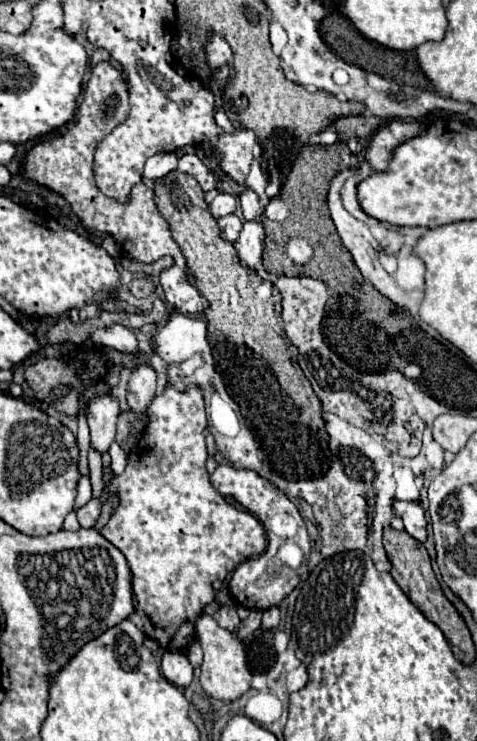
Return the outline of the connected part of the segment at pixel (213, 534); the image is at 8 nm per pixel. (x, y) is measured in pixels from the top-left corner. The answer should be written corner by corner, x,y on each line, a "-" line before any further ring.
164,387
148,407
148,425
136,449
130,451
126,471
122,475
114,475
102,495
102,501
106,501
114,491
120,495
120,505
112,513
102,535
128,559
132,589
138,599
136,611
130,619
146,637
156,639
168,651
186,651
188,643
194,639
194,623
202,615
202,607
214,601
212,583
222,581
242,561
252,555
260,555
266,549
264,525
252,513
226,503
212,487
204,467
208,459
202,435
204,429
206,413
200,389
190,387
180,393
172,387

